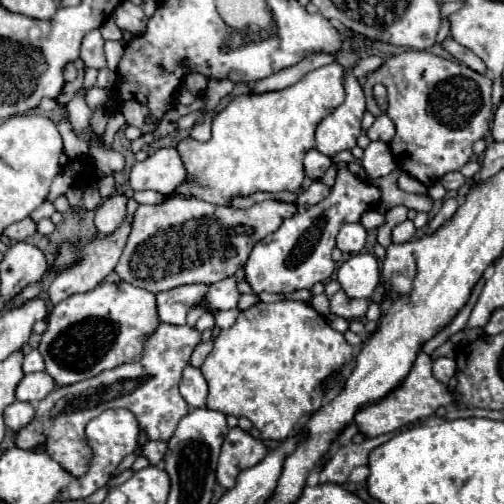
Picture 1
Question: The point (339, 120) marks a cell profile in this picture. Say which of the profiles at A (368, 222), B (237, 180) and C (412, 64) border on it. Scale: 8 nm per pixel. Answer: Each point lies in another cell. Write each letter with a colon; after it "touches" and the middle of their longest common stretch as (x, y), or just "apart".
A: apart
B: touches (331, 111)
C: touches (364, 95)

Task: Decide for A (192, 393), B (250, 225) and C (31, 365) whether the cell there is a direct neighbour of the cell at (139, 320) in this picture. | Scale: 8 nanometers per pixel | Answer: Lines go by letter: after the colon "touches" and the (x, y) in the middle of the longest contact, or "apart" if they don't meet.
A: apart
B: touches (138, 286)
C: touches (42, 357)

